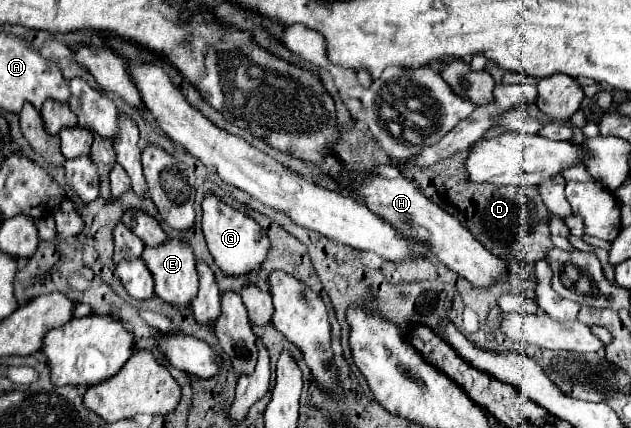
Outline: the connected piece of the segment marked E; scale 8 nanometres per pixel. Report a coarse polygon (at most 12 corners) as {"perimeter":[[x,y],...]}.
{"perimeter":[[167,239],[145,245],[141,259],[155,293],[189,305],[197,293],[193,249]]}

